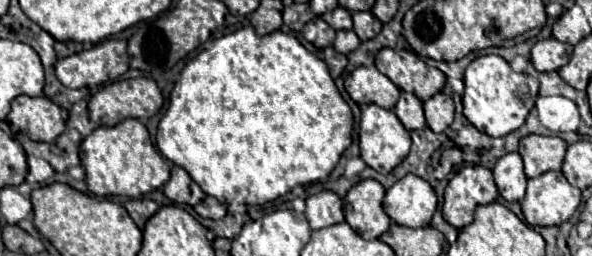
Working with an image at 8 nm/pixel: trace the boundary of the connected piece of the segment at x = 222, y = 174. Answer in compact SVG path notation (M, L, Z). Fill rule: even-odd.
M245 26L233 34L227 34L223 38L217 38L209 48L201 50L195 58L191 58L185 68L181 70L181 76L177 84L171 90L169 96L169 108L163 114L159 126L157 126L157 148L159 152L171 160L175 166L181 166L189 172L189 176L201 186L201 190L207 196L217 198L221 204L245 204L245 206L255 206L255 204L265 204L269 200L275 200L283 194L287 194L293 186L297 184L309 184L309 182L319 182L327 180L327 176L333 172L337 166L341 154L349 148L351 144L351 130L353 130L353 114L349 104L341 98L335 82L329 76L327 64L319 60L315 54L311 54L295 36L283 34L283 32L273 32L267 36L259 36L253 26Z

